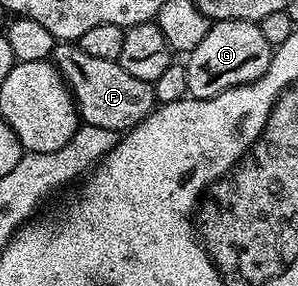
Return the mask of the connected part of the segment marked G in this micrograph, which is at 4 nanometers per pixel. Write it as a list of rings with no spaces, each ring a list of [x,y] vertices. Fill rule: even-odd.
[[[243,20],[213,22],[207,36],[184,59],[188,97],[213,98],[219,92],[259,80],[273,59],[275,47],[267,44],[260,25]]]

